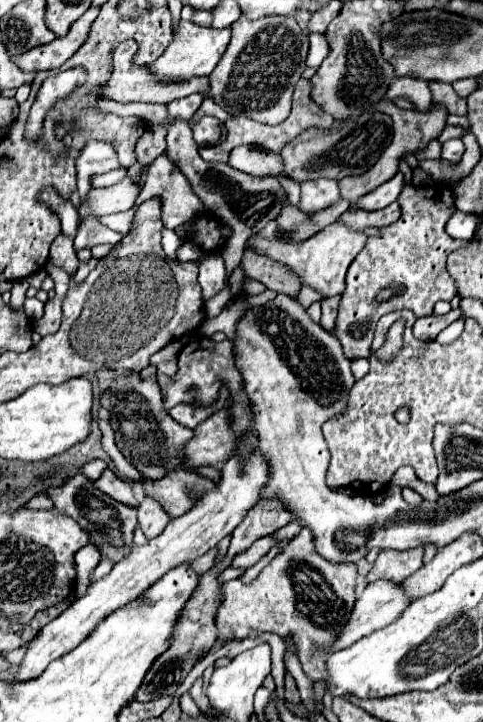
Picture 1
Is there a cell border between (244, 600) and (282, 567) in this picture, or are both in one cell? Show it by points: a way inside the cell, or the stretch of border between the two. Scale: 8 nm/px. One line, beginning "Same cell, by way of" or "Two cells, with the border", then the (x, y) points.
Same cell, by way of (268, 586)

